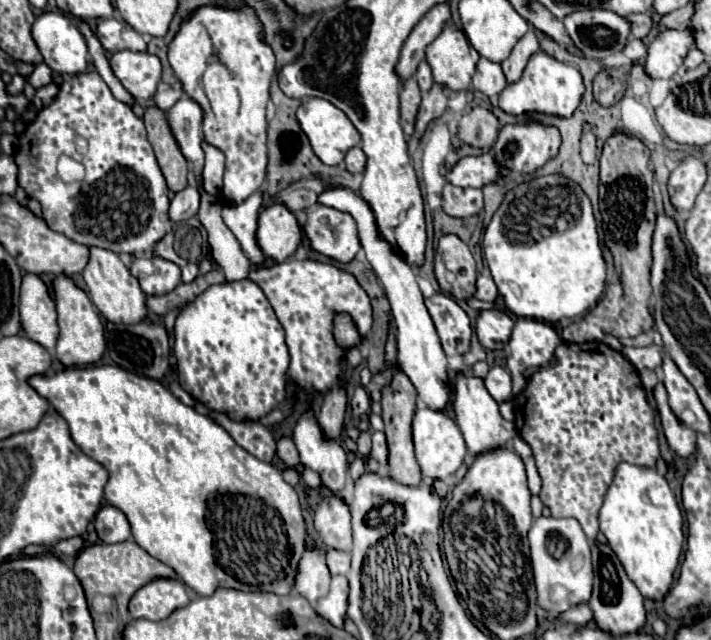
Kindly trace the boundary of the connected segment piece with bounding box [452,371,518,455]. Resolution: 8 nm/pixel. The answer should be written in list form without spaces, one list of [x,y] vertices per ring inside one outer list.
[[[462,371],[456,373],[454,379],[454,395],[452,395],[452,411],[454,411],[454,419],[464,435],[464,441],[470,449],[470,455],[478,455],[480,451],[486,451],[488,447],[504,447],[510,445],[512,439],[518,435],[516,433],[516,425],[512,421],[506,421],[500,411],[498,411],[498,403],[496,399],[488,393],[484,379],[476,377],[474,373]]]

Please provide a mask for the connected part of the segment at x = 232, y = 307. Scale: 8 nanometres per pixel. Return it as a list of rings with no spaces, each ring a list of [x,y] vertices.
[[[242,279],[208,287],[178,315],[174,325],[174,337],[178,383],[206,409],[224,413],[232,421],[240,423],[266,417],[278,403],[284,401],[290,353],[284,341],[284,329],[264,291],[254,281]]]

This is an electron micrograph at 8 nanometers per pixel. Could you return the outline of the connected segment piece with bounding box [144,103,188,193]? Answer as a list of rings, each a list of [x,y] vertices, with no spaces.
[[[154,103],[146,105],[144,123],[148,131],[148,141],[156,153],[158,165],[166,177],[170,191],[182,191],[188,185],[188,163],[172,135],[172,129],[166,121],[166,113]]]

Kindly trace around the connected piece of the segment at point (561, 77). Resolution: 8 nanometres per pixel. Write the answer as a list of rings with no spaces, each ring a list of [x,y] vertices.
[[[538,51],[530,57],[520,81],[508,85],[500,93],[500,107],[512,115],[520,115],[520,113],[528,113],[528,111],[540,111],[540,113],[548,113],[548,115],[570,117],[576,111],[576,107],[580,105],[582,93],[584,93],[582,75],[576,67],[570,67],[566,63],[556,61],[546,51]]]

